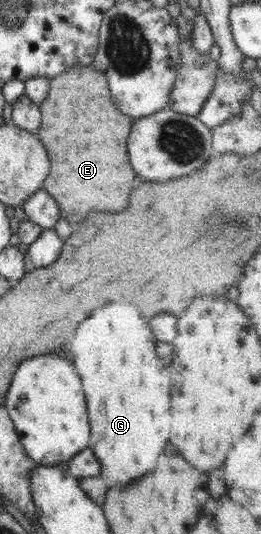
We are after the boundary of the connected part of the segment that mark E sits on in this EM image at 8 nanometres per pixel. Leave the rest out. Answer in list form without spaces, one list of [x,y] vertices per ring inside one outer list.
[[[74,66],[68,71],[50,79],[50,91],[40,104],[42,114],[39,139],[43,141],[49,159],[51,173],[43,182],[43,189],[55,197],[59,203],[60,218],[77,226],[77,221],[85,219],[91,211],[123,211],[129,205],[129,193],[135,183],[135,171],[127,161],[127,137],[131,131],[131,119],[117,111],[111,103],[111,93],[106,75],[90,66]]]

